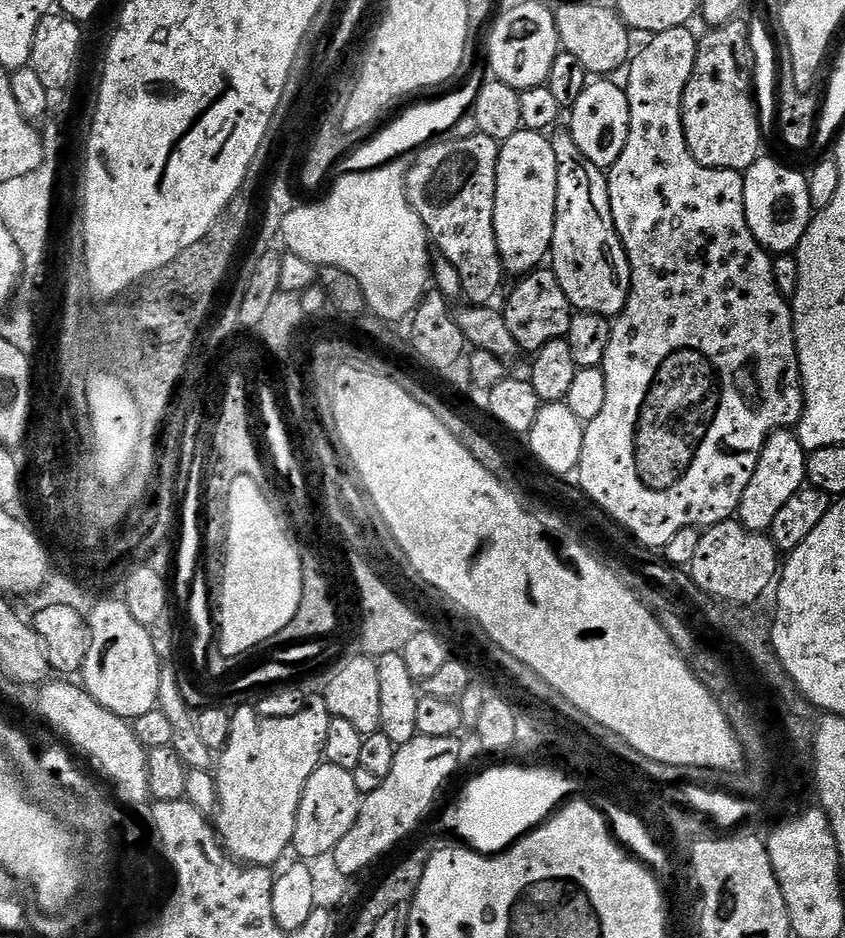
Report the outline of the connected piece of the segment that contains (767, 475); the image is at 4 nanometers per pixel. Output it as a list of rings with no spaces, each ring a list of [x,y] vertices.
[[[781,430],[768,435],[766,446],[762,446],[762,454],[758,458],[758,466],[754,466],[754,478],[750,478],[746,490],[742,490],[742,502],[738,519],[751,532],[767,533],[771,529],[778,510],[794,498],[808,479],[808,453],[804,451],[802,442],[795,431]]]

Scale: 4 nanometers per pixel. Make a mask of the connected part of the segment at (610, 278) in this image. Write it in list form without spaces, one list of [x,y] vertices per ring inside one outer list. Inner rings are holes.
[[[556,130],[550,139],[558,162],[556,221],[550,249],[550,267],[576,312],[615,318],[626,306],[632,271],[626,250],[614,226],[605,169],[599,168],[574,142],[571,131]]]

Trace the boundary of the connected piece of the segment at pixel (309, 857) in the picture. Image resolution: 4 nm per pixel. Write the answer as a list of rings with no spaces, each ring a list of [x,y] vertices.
[[[327,762],[320,763],[314,774],[310,774],[298,802],[298,818],[294,822],[294,838],[290,845],[301,861],[315,862],[319,856],[327,857],[354,826],[362,803],[362,791],[356,785],[356,778],[353,773],[342,770],[342,766]]]

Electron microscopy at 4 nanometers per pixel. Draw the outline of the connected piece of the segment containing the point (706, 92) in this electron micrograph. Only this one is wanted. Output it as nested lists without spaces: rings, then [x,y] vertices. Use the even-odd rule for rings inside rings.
[[[737,18],[731,20],[728,24],[724,24],[721,28],[713,28],[705,31],[705,36],[699,37],[696,45],[696,61],[694,62],[694,74],[690,74],[690,82],[686,86],[684,91],[684,97],[682,98],[682,126],[684,127],[684,133],[686,134],[686,146],[690,150],[690,154],[694,154],[694,158],[702,166],[707,168],[725,168],[726,170],[734,170],[738,173],[745,173],[750,166],[754,166],[754,162],[760,159],[762,155],[762,149],[760,149],[760,132],[762,132],[761,118],[757,107],[757,101],[754,99],[754,63],[753,63],[753,51],[754,40],[750,35],[749,21],[744,18]]]

